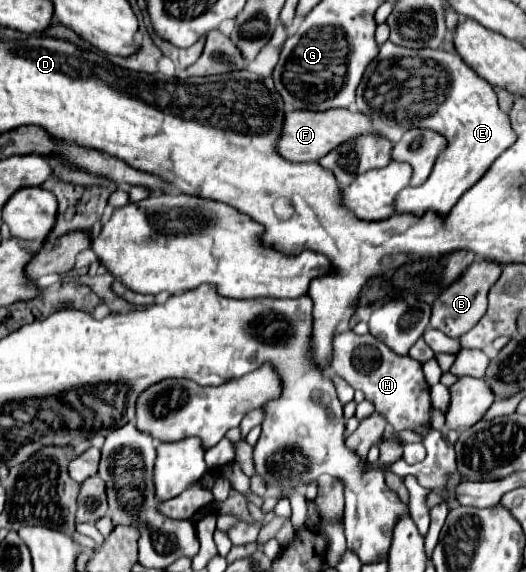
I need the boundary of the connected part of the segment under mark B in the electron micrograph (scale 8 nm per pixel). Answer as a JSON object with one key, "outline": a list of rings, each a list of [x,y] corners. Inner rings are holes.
{"outline":[[[472,262],[468,266],[468,270],[462,272],[462,276],[452,282],[438,298],[438,302],[434,302],[432,308],[432,318],[430,318],[430,328],[442,330],[446,336],[450,338],[460,338],[462,334],[466,334],[486,312],[486,296],[490,286],[500,278],[504,266],[498,266],[498,262]]]}

